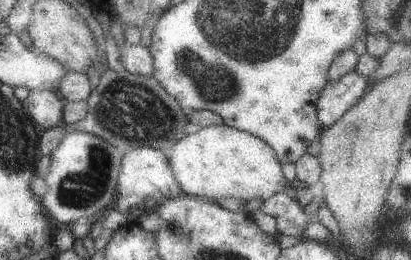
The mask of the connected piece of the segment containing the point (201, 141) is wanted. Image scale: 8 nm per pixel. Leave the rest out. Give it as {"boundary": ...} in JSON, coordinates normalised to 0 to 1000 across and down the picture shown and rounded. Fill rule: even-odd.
{"boundary":[[[543,473],[455,508],[399,592],[440,738],[450,750],[496,758],[511,773],[526,773],[530,762],[574,762],[591,777],[613,762],[635,762],[645,773],[659,746],[686,735],[696,704],[681,658],[684,631],[650,554],[608,512],[582,504]]]}

